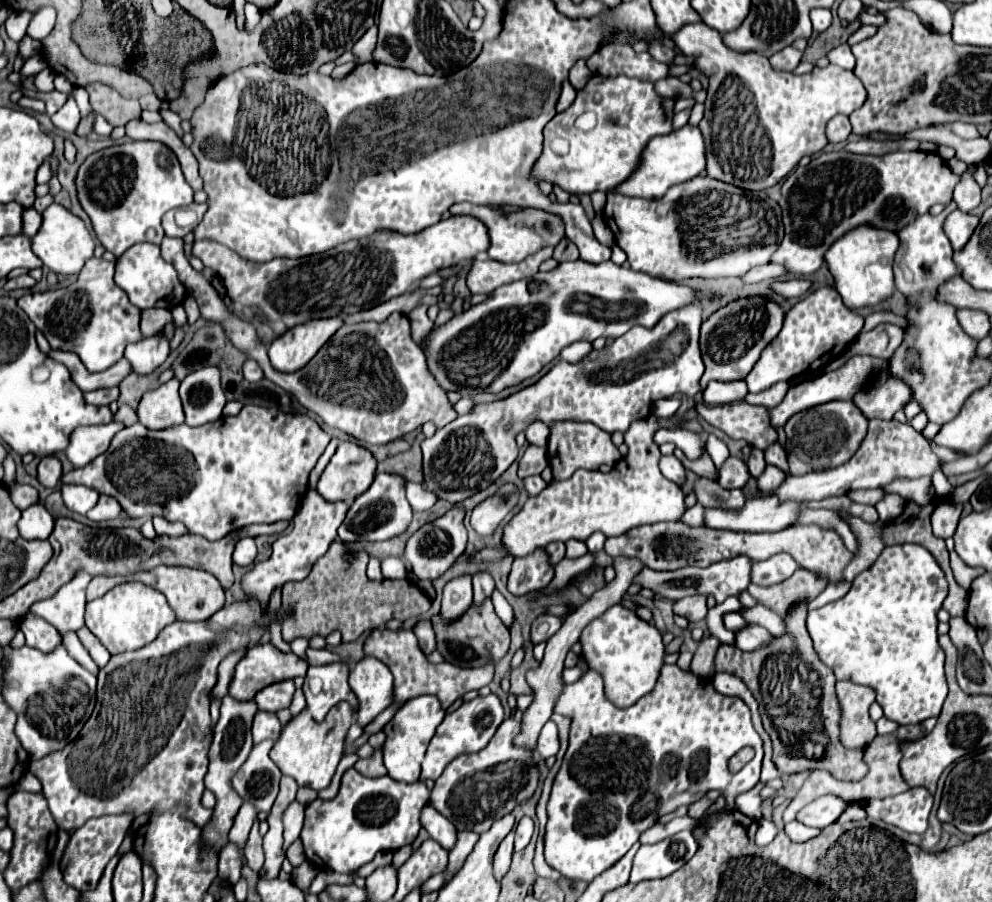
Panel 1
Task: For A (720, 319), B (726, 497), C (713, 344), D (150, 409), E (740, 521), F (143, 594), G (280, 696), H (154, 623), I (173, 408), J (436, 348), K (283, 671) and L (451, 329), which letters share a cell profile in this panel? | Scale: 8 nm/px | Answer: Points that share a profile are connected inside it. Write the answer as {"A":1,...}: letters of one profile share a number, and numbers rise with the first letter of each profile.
{"A":1,"B":2,"C":1,"D":3,"E":4,"F":5,"G":6,"H":5,"I":3,"J":7,"K":8,"L":7}

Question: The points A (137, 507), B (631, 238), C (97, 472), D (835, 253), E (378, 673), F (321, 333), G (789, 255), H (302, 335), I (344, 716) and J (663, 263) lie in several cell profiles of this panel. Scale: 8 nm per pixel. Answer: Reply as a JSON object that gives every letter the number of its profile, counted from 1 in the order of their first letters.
{"A":1,"B":2,"C":1,"D":3,"E":4,"F":5,"G":6,"H":5,"I":7,"J":2}

